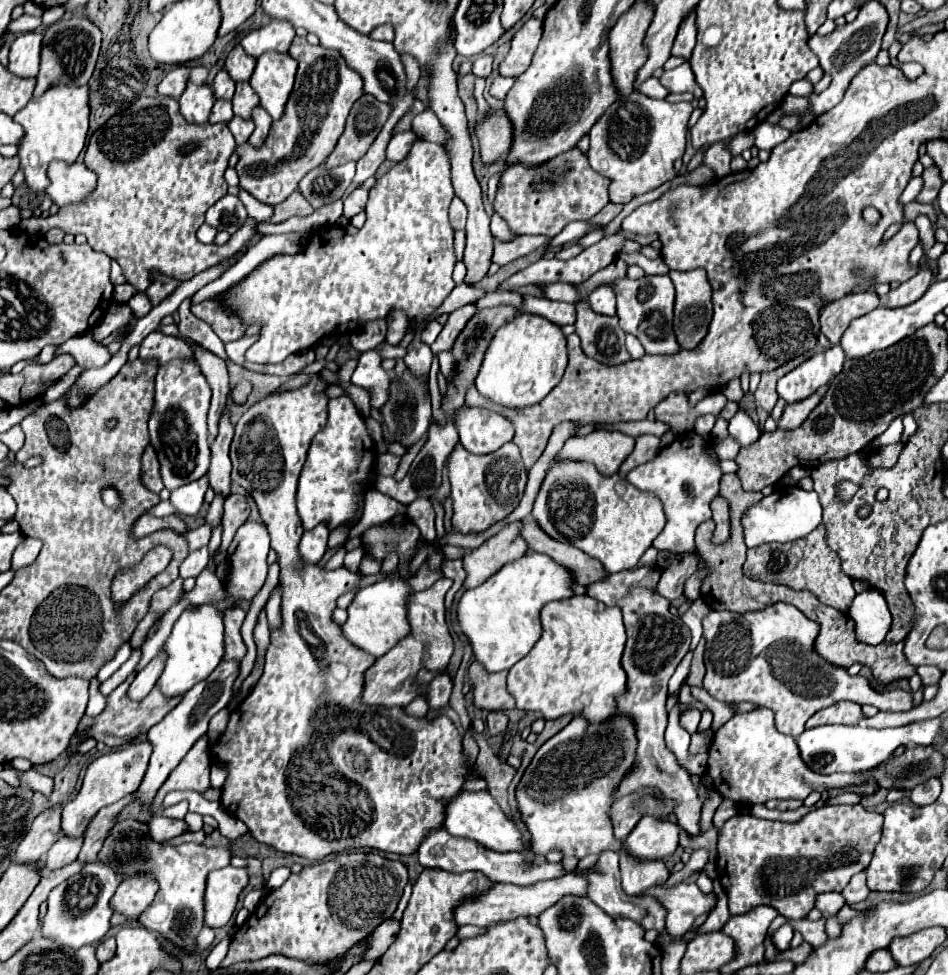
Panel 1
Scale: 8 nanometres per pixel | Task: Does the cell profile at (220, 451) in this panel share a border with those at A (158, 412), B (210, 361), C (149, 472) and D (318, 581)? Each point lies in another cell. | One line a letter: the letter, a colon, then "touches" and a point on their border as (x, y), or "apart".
A: touches (210, 460)
B: touches (217, 425)
C: apart
D: touches (229, 455)

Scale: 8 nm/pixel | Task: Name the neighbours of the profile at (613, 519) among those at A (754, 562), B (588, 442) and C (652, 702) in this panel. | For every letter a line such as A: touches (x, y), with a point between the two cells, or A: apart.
A: apart
B: touches (589, 462)
C: touches (620, 571)

